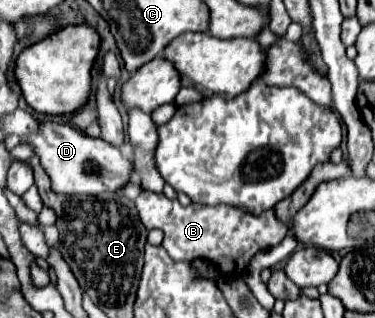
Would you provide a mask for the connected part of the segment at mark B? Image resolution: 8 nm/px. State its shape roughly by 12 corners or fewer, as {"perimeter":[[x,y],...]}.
{"perimeter":[[143,190],[147,230],[173,260],[243,276],[287,228],[273,210],[191,204]]}

